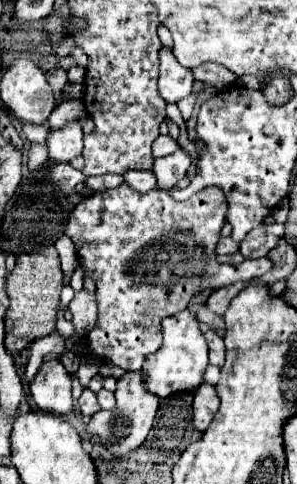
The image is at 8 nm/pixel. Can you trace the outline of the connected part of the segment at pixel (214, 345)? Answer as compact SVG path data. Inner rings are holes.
M207 331L205 339L207 339L207 345L209 345L209 363L217 365L217 367L223 367L223 363L225 363L223 339L217 337L213 331Z

